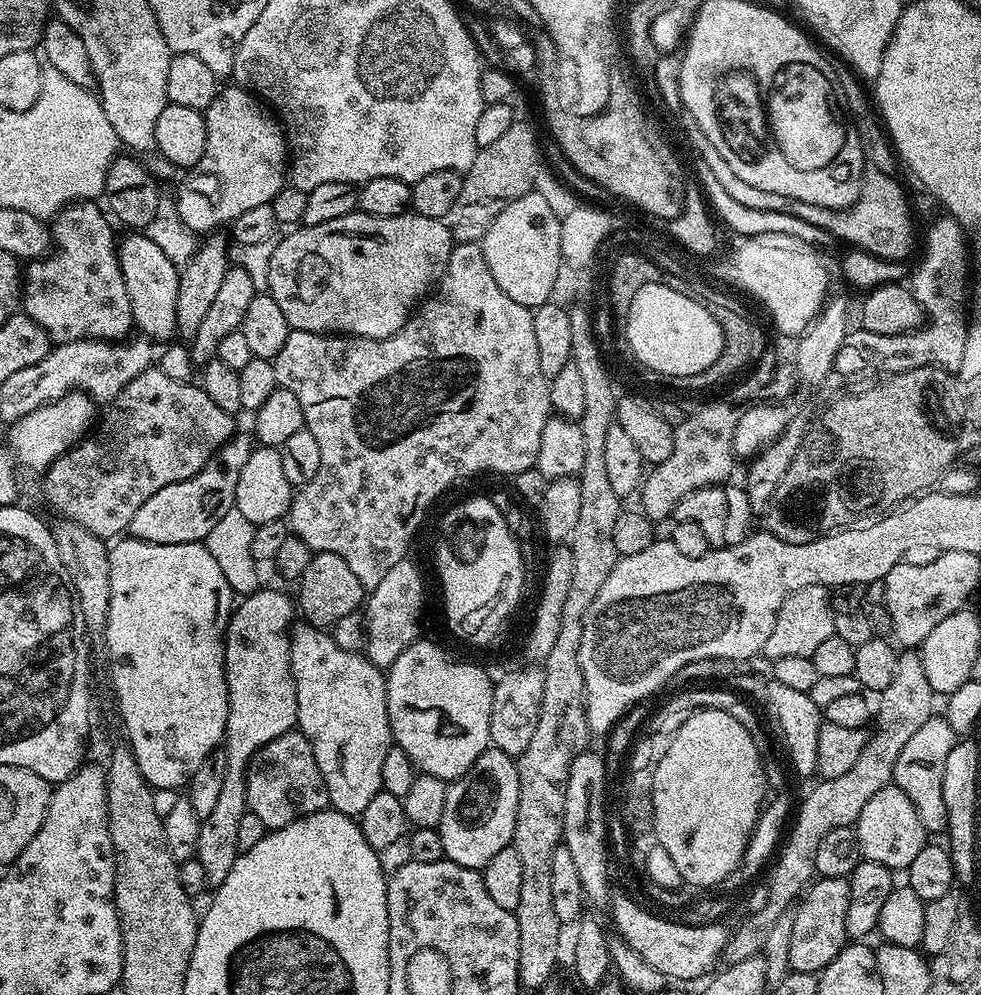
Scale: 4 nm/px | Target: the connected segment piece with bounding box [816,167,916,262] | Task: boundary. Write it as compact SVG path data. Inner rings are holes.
M874 167L865 171L860 182L860 193L858 198L848 208L827 208L818 206L818 227L824 232L832 228L829 237L835 232L840 232L836 238L845 245L853 248L861 248L878 258L887 260L907 261L907 256L912 252L912 243L916 240L916 232L912 229L912 208L908 205L908 196L904 193L902 185L896 181L897 177L890 172L883 172ZM884 248L884 252L880 252Z

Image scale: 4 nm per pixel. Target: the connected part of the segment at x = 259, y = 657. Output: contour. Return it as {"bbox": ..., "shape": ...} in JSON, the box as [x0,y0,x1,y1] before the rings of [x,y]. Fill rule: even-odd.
{"bbox":[194,586,298,886],"shape":[[[261,586],[249,596],[243,597],[233,607],[232,616],[228,620],[228,631],[224,634],[224,673],[228,683],[228,717],[222,745],[226,758],[226,782],[222,782],[222,790],[218,793],[218,799],[210,818],[200,821],[198,850],[194,857],[198,862],[202,862],[202,866],[206,869],[206,878],[212,886],[218,886],[224,881],[226,874],[230,874],[230,866],[234,866],[236,857],[240,855],[238,822],[242,814],[249,812],[244,775],[248,772],[248,764],[252,761],[252,755],[262,746],[266,746],[266,742],[274,742],[274,738],[291,732],[297,727],[298,702],[290,658],[292,649],[290,629],[294,624],[292,612],[294,616],[293,597],[291,600],[286,593],[279,592],[276,588]]]}

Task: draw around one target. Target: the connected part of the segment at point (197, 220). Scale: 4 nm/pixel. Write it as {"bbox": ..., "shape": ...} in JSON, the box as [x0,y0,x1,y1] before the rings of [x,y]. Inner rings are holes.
{"bbox":[174,87,290,234],"shape":[[[221,87],[214,102],[204,109],[206,154],[202,154],[200,161],[185,175],[188,177],[181,182],[180,189],[174,193],[182,222],[186,222],[186,226],[198,234],[215,233],[223,224],[224,227],[231,225],[238,214],[246,214],[246,210],[253,206],[271,204],[273,198],[286,187],[286,177],[290,172],[290,153],[281,121],[247,88],[231,87]]]}

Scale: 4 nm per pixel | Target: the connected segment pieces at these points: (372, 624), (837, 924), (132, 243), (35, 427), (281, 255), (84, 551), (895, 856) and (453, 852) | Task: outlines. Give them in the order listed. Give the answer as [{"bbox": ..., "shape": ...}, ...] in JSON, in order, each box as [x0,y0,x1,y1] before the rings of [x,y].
[{"bbox":[366,558,424,670],"shape":[[[408,558],[400,560],[398,566],[390,569],[382,577],[382,582],[371,588],[366,596],[368,626],[366,655],[370,663],[382,670],[392,665],[398,654],[402,654],[402,650],[415,644],[421,635],[420,615],[424,612],[424,580],[410,561]]]},{"bbox":[789,876,850,973],"shape":[[[842,876],[817,879],[795,905],[794,934],[790,934],[789,969],[794,972],[819,973],[844,949],[849,939],[846,910],[850,910],[850,886]]]},{"bbox":[118,230,180,342],"shape":[[[132,230],[118,244],[122,278],[126,282],[126,294],[130,294],[132,323],[141,328],[143,335],[153,342],[168,342],[176,336],[178,322],[178,282],[180,268],[166,258],[161,250],[143,231]]]},{"bbox":[8,392,98,470],"shape":[[[67,392],[53,404],[23,413],[9,427],[12,429],[8,432],[8,440],[16,447],[22,463],[29,464],[32,468],[40,468],[39,470],[47,470],[62,453],[69,452],[89,435],[90,429],[98,420],[96,408],[97,401],[91,400],[84,392]]]},{"bbox":[266,210,454,340],"shape":[[[357,210],[331,222],[304,224],[289,232],[282,235],[270,257],[266,291],[286,314],[289,329],[375,340],[390,338],[402,330],[421,301],[439,285],[454,247],[452,231],[444,220],[415,214],[378,218]]]},{"bbox":[51,518,110,633],"shape":[[[63,518],[51,525],[54,546],[58,546],[58,554],[62,554],[62,566],[72,579],[72,587],[76,589],[76,597],[82,610],[85,629],[89,633],[103,633],[108,622],[110,610],[110,548],[100,537],[90,534],[86,526],[78,526],[78,522],[70,522]]]},{"bbox":[854,783,926,870],"shape":[[[893,783],[878,790],[878,794],[873,794],[870,802],[862,806],[862,814],[858,814],[854,827],[861,857],[893,870],[907,870],[926,843],[922,818],[918,818],[914,802]]]},{"bbox":[440,747,518,870],"shape":[[[488,747],[456,780],[448,784],[446,807],[442,810],[440,833],[445,857],[458,866],[482,870],[498,854],[509,847],[518,814],[518,770],[516,760],[502,750]]]}]

